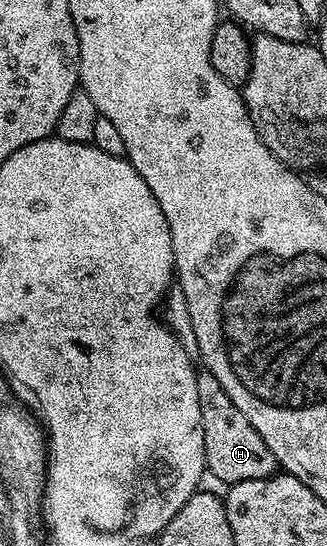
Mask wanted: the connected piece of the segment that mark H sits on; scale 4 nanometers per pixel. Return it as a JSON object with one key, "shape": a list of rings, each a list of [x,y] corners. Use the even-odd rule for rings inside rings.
{"shape":[[[205,368],[199,369],[197,376],[206,469],[230,485],[242,483],[244,480],[270,478],[277,473],[275,456],[268,452],[267,444],[261,440],[260,434],[252,428],[252,424],[248,423],[240,408],[232,403],[216,376],[212,376],[212,372]]]}

